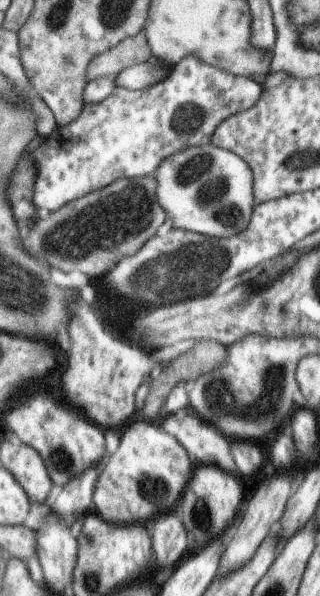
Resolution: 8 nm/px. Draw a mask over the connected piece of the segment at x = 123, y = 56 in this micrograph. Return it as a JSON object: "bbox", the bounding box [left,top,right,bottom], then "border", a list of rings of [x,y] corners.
{"bbox":[87,31,152,81],"border":[[[142,31],[136,37],[124,39],[108,53],[95,57],[87,69],[87,81],[94,81],[98,77],[114,78],[122,70],[145,64],[151,58],[152,50],[146,41],[146,34]]]}

